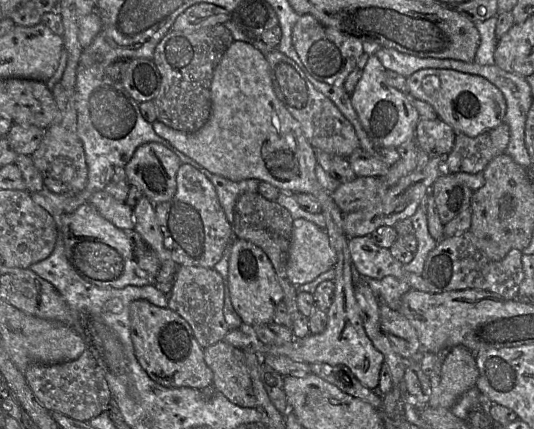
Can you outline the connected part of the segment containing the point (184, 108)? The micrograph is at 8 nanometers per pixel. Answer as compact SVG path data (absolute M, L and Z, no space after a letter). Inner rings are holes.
M224 24L194 31L170 29L155 47L153 61L160 73L160 87L153 99L157 120L182 132L199 130L211 113L211 84L214 70L234 41Z

